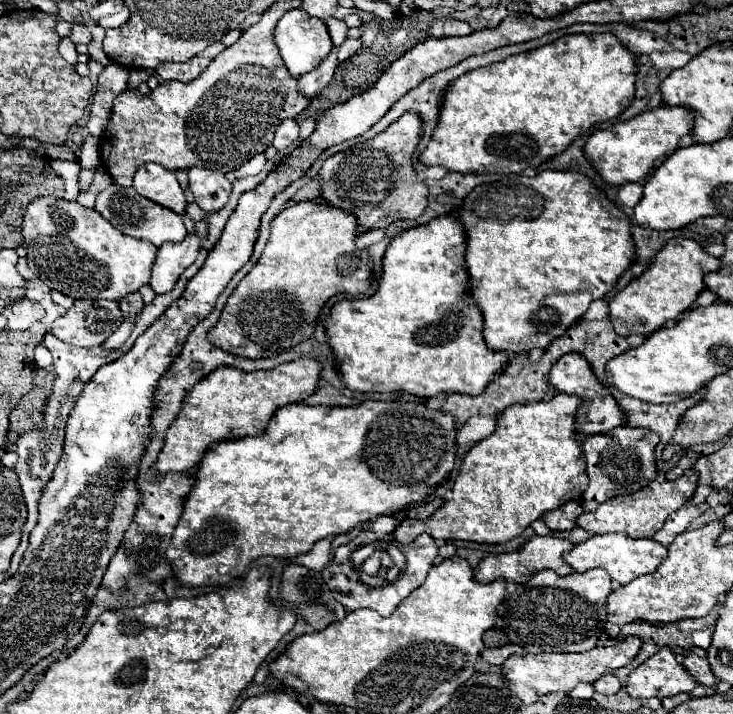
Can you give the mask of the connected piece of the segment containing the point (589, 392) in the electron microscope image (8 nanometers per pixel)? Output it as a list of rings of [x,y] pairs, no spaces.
[[[569,353],[563,355],[549,371],[549,383],[551,387],[555,387],[557,391],[563,391],[567,395],[577,395],[581,397],[581,405],[577,407],[577,415],[575,415],[575,433],[577,437],[587,437],[587,435],[595,435],[595,433],[607,433],[611,429],[615,429],[617,425],[625,423],[623,411],[617,407],[617,401],[613,399],[613,395],[595,379],[589,363],[585,361],[585,357],[581,357],[579,353]]]

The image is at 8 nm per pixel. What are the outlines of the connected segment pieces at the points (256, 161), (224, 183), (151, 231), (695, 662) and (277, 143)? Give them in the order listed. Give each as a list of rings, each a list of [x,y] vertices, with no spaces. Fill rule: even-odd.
[[[257,155],[257,157],[251,157],[245,165],[241,165],[233,175],[231,179],[243,179],[243,177],[249,177],[249,175],[259,175],[263,171],[263,165],[265,165],[265,155]]]
[[[189,167],[187,173],[189,173],[189,189],[195,197],[195,203],[205,213],[215,213],[227,203],[231,193],[231,181],[227,179],[225,173],[203,167]]]
[[[111,183],[105,191],[99,193],[95,209],[119,231],[135,237],[135,239],[147,239],[155,247],[161,247],[165,241],[183,241],[187,235],[183,217],[179,213],[173,213],[173,209],[165,209],[163,205],[157,205],[141,195],[133,187],[121,187],[117,183]]]
[[[693,647],[689,651],[689,655],[685,655],[683,659],[683,667],[697,679],[699,685],[713,685],[715,683],[715,675],[711,673],[709,669],[709,663],[707,663],[707,651],[701,649],[701,647]]]
[[[287,119],[287,121],[283,121],[279,125],[279,129],[275,133],[275,139],[273,139],[273,147],[277,151],[287,149],[297,137],[299,137],[299,125],[297,125],[297,121],[295,119]]]

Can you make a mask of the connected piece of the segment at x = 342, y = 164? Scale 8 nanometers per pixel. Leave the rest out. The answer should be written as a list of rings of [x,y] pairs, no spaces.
[[[405,113],[373,139],[331,155],[319,169],[321,199],[331,207],[353,213],[361,231],[387,229],[399,219],[417,219],[427,207],[427,187],[411,167],[411,153],[421,133],[417,113]]]

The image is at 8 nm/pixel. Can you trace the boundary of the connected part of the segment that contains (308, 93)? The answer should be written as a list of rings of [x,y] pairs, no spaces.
[[[333,49],[329,53],[329,57],[317,69],[313,69],[313,71],[309,71],[309,73],[305,73],[305,75],[299,77],[297,87],[301,89],[301,93],[305,97],[309,97],[309,99],[317,97],[321,93],[321,89],[331,81],[335,67],[337,67],[337,51]]]

